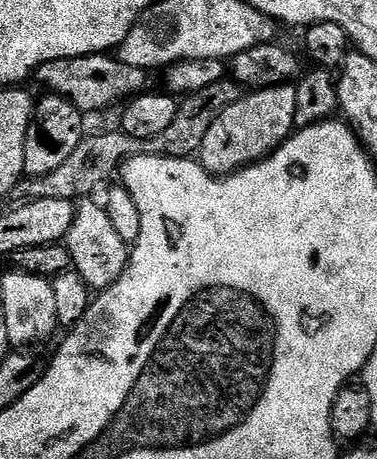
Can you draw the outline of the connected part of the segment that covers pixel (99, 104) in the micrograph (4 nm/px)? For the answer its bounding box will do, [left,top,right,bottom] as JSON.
[36,54,148,114]

